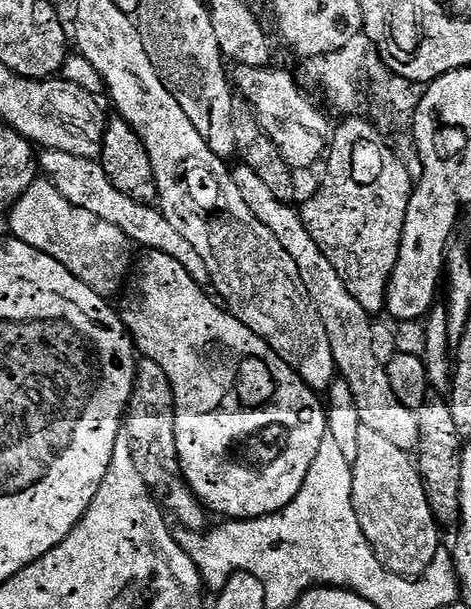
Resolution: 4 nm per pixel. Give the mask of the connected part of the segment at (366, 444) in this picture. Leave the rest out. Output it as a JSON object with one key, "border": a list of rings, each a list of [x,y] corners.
{"border":[[[361,435],[358,439],[358,455],[352,461],[352,502],[358,515],[358,523],[374,555],[378,555],[380,562],[390,572],[415,579],[426,571],[426,567],[430,567],[434,555],[442,547],[442,529],[436,524],[435,515],[431,513],[424,490],[424,480],[409,450],[394,447],[394,443],[375,435]]]}

